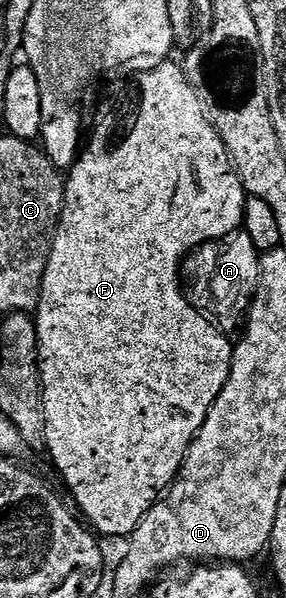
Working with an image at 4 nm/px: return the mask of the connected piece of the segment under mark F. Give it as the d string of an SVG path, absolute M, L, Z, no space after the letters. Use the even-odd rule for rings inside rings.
M161 60L152 68L149 68L149 78L145 78L145 110L141 110L141 122L137 122L137 130L133 130L133 138L121 138L116 132L110 132L107 136L99 136L96 134L95 137L88 139L87 145L89 147L86 150L84 147L83 153L73 163L65 178L65 203L61 209L61 218L57 221L57 233L53 235L53 247L49 253L49 263L43 276L41 299L35 311L38 332L38 356L40 358L41 368L42 410L45 413L46 420L45 449L47 451L47 457L49 456L50 460L53 461L54 468L61 473L61 478L65 481L66 488L73 493L78 506L85 513L85 516L83 515L84 521L98 535L103 536L103 534L106 534L109 538L122 538L122 540L125 540L136 532L138 524L143 520L143 516L147 516L149 509L162 498L169 487L172 486L173 481L177 479L177 474L181 471L181 466L185 462L185 454L189 451L190 444L193 443L194 438L196 438L197 434L203 428L203 424L207 420L207 416L211 412L215 400L223 392L223 384L227 384L227 376L231 372L231 364L233 363L234 343L232 341L229 342L228 336L220 330L220 328L222 329L220 325L214 324L200 310L191 308L187 302L181 302L181 294L177 294L177 262L180 260L182 252L186 253L187 248L193 246L193 242L201 242L203 240L218 242L220 238L225 238L227 235L234 234L235 231L242 229L245 220L245 201L247 195L243 184L239 180L237 171L233 169L233 163L229 160L227 148L223 144L219 132L210 124L203 104L195 92L195 88L191 88L184 69L178 63L176 66L173 60Z

